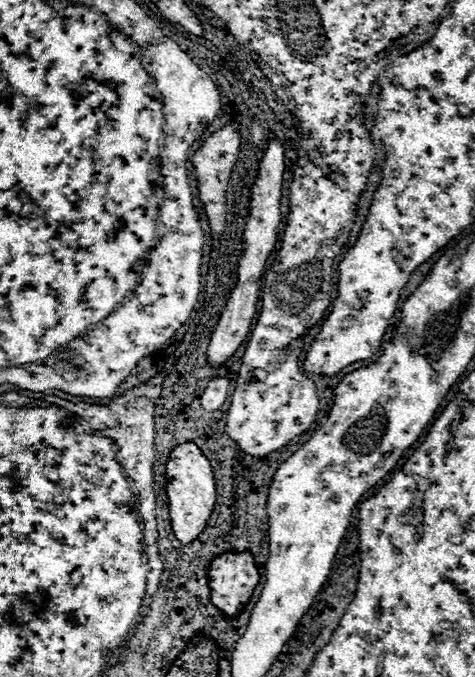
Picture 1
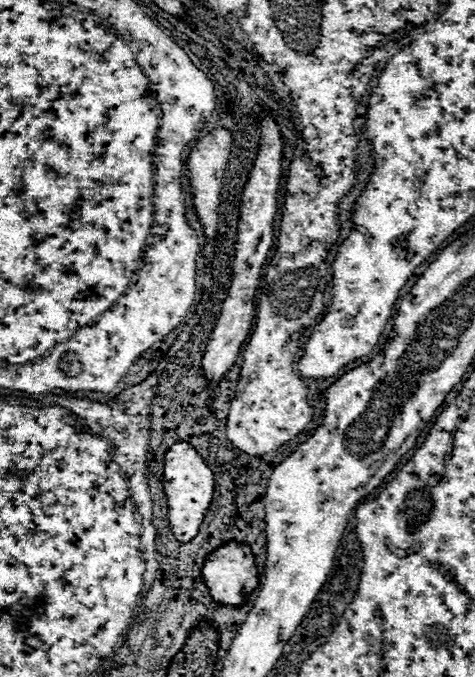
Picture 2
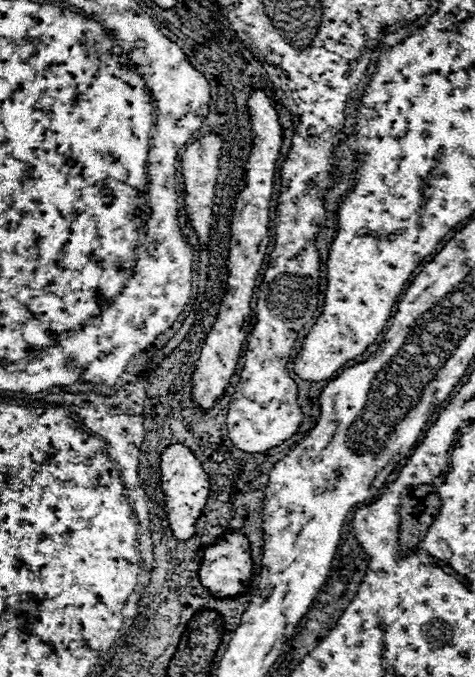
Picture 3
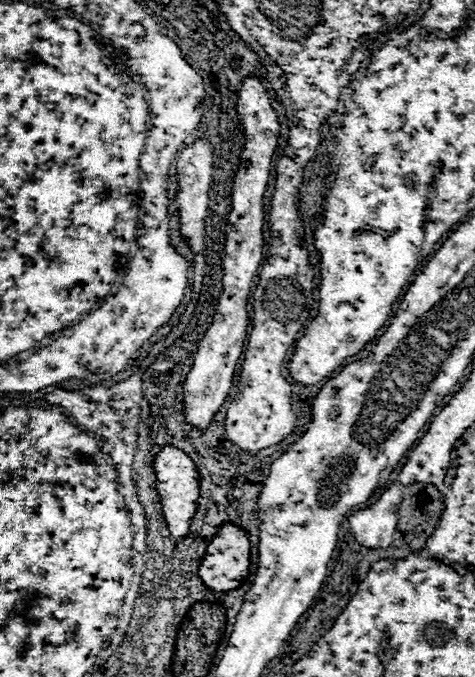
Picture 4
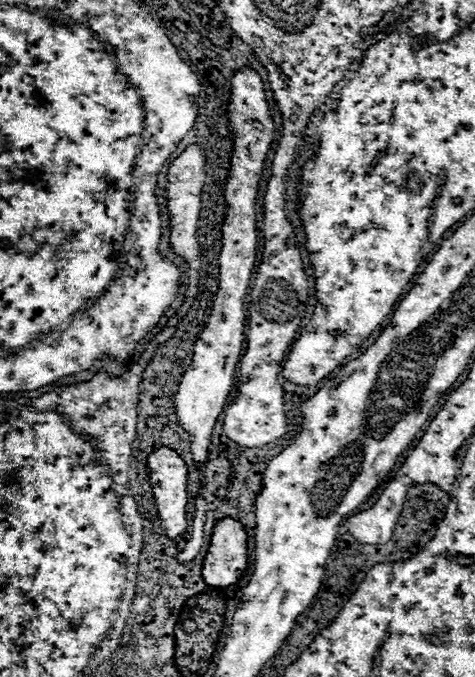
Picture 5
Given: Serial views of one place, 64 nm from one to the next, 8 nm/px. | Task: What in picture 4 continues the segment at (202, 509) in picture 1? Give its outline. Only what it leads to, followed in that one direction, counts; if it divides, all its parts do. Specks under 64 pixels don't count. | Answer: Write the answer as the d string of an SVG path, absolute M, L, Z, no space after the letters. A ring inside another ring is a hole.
M166 446L154 456L154 472L156 472L156 490L160 494L160 504L162 504L162 514L168 524L168 530L174 538L182 538L188 534L190 520L196 512L196 500L198 500L198 474L194 462L178 448Z

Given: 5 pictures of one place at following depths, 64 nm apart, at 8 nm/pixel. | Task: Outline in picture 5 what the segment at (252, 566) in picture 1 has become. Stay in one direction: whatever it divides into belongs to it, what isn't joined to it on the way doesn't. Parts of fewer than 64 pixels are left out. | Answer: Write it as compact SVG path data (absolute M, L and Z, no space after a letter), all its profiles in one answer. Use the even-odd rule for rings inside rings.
M222 518L216 522L212 542L202 564L202 576L208 586L226 588L236 584L248 562L246 530L238 520Z

